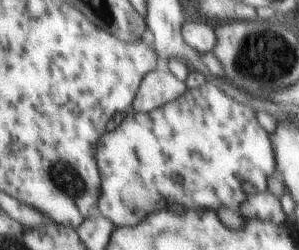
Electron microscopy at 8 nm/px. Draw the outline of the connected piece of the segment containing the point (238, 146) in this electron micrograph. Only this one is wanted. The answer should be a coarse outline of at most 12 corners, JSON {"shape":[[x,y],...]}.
{"shape":[[213,83],[102,138],[97,212],[238,210],[278,174],[256,109]]}

